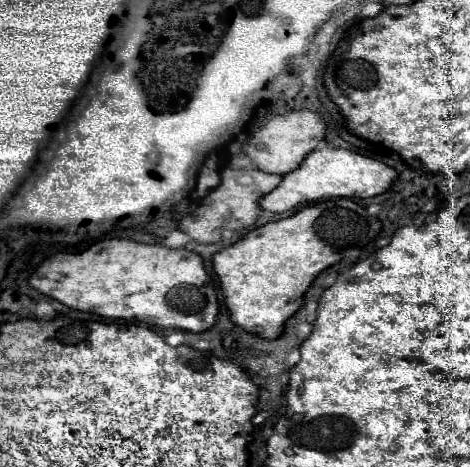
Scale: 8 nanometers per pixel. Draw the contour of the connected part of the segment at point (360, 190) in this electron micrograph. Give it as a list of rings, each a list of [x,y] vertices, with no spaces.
[[[321,148],[311,152],[295,172],[283,174],[283,184],[279,188],[271,190],[263,200],[259,200],[259,206],[269,212],[291,212],[299,208],[301,204],[331,200],[331,198],[371,198],[381,192],[385,192],[397,172],[383,162],[375,158],[367,158],[343,148]]]

